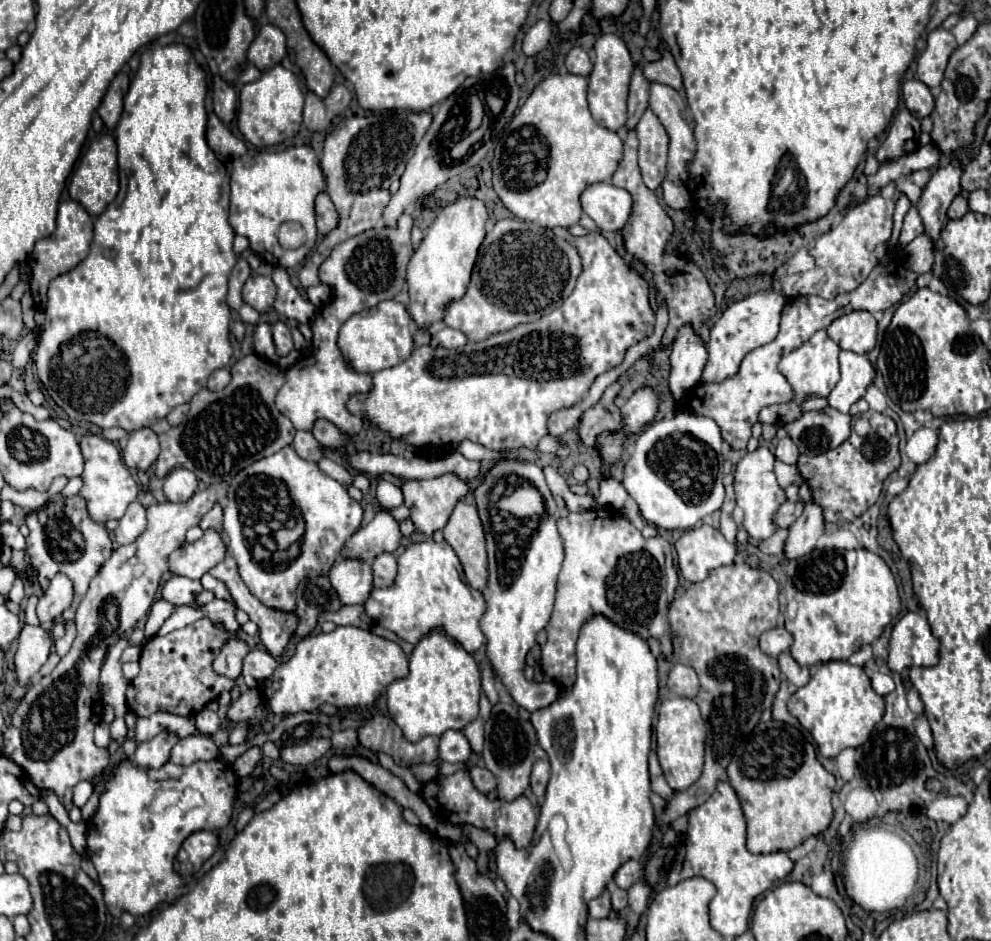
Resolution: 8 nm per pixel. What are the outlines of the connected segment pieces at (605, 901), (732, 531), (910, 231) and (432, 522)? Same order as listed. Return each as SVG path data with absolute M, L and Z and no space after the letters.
M604 888L604 892L598 898L590 900L588 910L590 910L592 918L606 918L610 914L612 906L610 906L610 892L608 892L608 888Z
M726 486L726 500L724 500L722 510L720 510L720 532L724 534L724 538L730 544L736 544L736 522L732 518L734 506L736 506L736 502L734 502L734 486Z
M912 206L904 218L904 226L902 226L902 232L900 232L900 242L906 246L908 242L912 242L916 236L920 236L924 232L924 224L922 224L922 218L918 214L918 208Z
M444 474L430 480L406 480L402 492L416 530L432 536L446 526L452 508L468 492L468 486L456 474Z

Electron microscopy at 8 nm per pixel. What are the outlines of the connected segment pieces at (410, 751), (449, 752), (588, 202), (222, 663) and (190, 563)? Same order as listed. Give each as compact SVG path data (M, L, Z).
M382 714L370 718L368 724L358 730L358 740L364 748L392 756L400 766L410 766L414 762L432 762L438 758L436 738L426 736L416 744L408 742L400 726L392 718Z
M446 730L440 738L440 760L444 762L466 762L470 758L472 750L462 734L462 730Z
M610 182L588 186L580 196L580 204L602 232L616 232L624 228L632 210L630 194Z
M234 634L232 638L226 640L226 644L222 646L222 652L214 660L214 664L212 664L214 672L236 680L240 676L242 660L244 660L244 654L248 654L248 650L250 648L248 648L246 640L240 638L240 634Z
M206 530L204 536L192 544L184 544L168 558L168 568L174 576L186 576L200 580L216 564L224 560L226 542L214 530Z

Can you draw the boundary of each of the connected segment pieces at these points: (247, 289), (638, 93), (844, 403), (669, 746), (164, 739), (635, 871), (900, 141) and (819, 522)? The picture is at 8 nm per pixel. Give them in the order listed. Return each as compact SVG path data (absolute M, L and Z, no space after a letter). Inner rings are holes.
M250 276L242 290L244 302L256 308L258 312L266 312L272 306L274 296L276 296L276 286L268 276Z
M636 68L630 82L630 96L628 96L628 120L624 124L626 130L634 130L638 120L642 118L644 110L648 108L648 80L642 76L642 70Z
M842 350L840 372L842 372L842 378L832 388L828 402L832 408L840 412L848 412L854 402L864 398L866 388L874 382L874 368L864 354Z
M670 696L660 704L658 710L658 726L656 726L656 742L658 742L658 760L666 782L672 790L686 790L696 782L702 774L704 764L704 740L706 740L706 722L700 714L700 708L690 698Z
M158 734L150 742L140 742L130 760L136 768L160 768L168 762L170 750L176 742L176 734Z
M628 860L624 866L618 868L618 872L614 874L614 882L616 886L628 890L642 874L642 868L640 868L640 862L638 860Z
M900 110L890 126L888 138L876 152L876 160L880 164L886 164L916 150L918 136L920 136L920 120L914 118L908 110Z
M810 502L802 516L790 526L790 534L784 544L784 556L786 560L800 558L804 554L810 554L816 546L816 540L824 534L826 520L824 520L824 508L816 502Z

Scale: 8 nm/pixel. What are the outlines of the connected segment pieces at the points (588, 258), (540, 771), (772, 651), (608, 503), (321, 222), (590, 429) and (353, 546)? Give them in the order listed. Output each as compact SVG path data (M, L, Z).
M554 228L554 232L576 246L584 266L574 292L564 300L560 308L536 322L520 324L512 330L492 334L478 344L468 342L462 346L462 352L420 346L400 366L376 372L368 392L350 396L346 402L348 412L360 416L372 426L378 426L394 440L406 438L406 442L416 448L430 444L458 444L470 438L488 450L536 450L538 440L546 436L548 416L554 410L578 404L596 376L618 366L626 350L650 336L654 330L654 312L648 302L648 282L642 280L636 272L628 270L626 262L602 234L590 232L582 238L574 238L566 228Z
M536 760L534 768L532 768L532 776L530 776L530 788L532 788L532 792L534 792L534 796L538 800L544 798L548 778L550 778L550 764L548 764L548 760Z
M784 626L768 630L760 636L760 650L764 650L764 654L768 654L768 656L776 658L790 646L792 646L792 634Z
M604 478L600 482L600 494L596 496L598 506L612 508L612 510L620 510L624 506L626 498L628 498L628 492L624 490L624 486L618 480Z
M320 192L316 196L316 226L318 226L318 232L322 236L328 234L332 228L336 228L336 222L338 222L338 214L336 214L328 194Z
M614 382L606 388L606 392L602 394L602 398L588 408L582 418L580 418L580 426L578 426L578 434L584 446L596 450L598 448L598 436L604 432L620 432L624 422L622 422L622 414L620 410L608 410L606 406L616 406L614 400L618 396L618 392L622 390L620 382Z
M378 512L370 524L356 530L356 534L344 544L340 558L358 558L368 564L382 552L394 552L400 546L398 522L388 512Z

